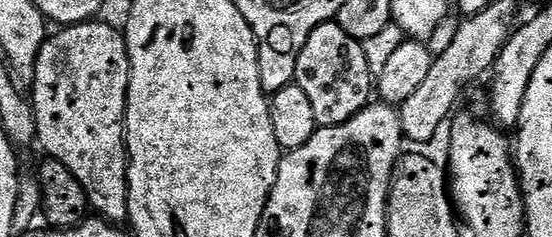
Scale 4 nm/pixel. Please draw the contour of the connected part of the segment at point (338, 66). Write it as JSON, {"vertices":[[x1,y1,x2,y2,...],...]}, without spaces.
{"vertices":[[330,21,317,26,309,35,296,61,295,83,310,98,317,125,334,127,345,124,368,106,375,79,369,69,362,42,348,37,336,21]]}

